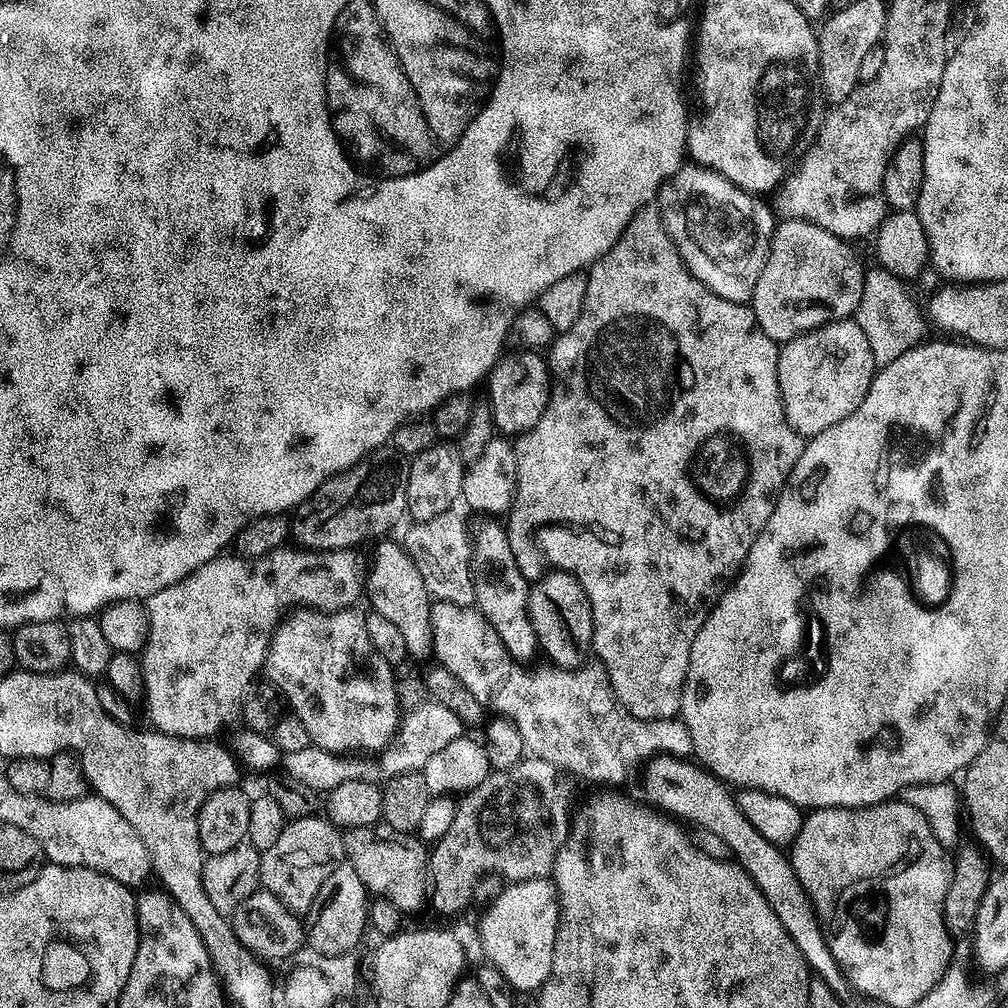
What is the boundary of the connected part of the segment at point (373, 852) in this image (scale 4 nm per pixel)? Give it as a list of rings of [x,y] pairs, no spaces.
[[[383,822],[371,828],[353,828],[345,835],[344,855],[347,863],[358,870],[358,878],[362,878],[369,893],[394,902],[402,914],[418,911],[424,899],[429,899],[430,852],[419,835],[394,830]]]

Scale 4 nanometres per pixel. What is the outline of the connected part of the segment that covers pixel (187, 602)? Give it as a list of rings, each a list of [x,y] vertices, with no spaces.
[[[285,546],[279,548],[278,550],[274,550],[270,554],[266,554],[265,556],[259,556],[258,558],[250,558],[247,560],[245,556],[241,556],[239,554],[231,554],[232,556],[228,556],[229,554],[221,554],[215,556],[210,562],[206,562],[202,566],[198,566],[198,570],[194,570],[190,573],[186,578],[182,578],[178,582],[174,582],[174,586],[166,586],[166,590],[158,590],[158,594],[154,594],[153,596],[148,597],[146,601],[146,607],[148,609],[148,641],[144,643],[144,651],[142,655],[139,657],[140,661],[140,669],[144,671],[144,700],[148,702],[148,716],[152,719],[151,727],[158,732],[164,732],[167,736],[185,736],[187,740],[199,740],[201,738],[212,738],[217,734],[216,731],[219,730],[223,724],[228,724],[232,719],[237,719],[240,716],[240,707],[242,706],[242,702],[244,701],[244,695],[246,694],[246,690],[250,685],[254,683],[254,681],[261,675],[264,659],[266,658],[266,654],[268,653],[268,644],[272,641],[272,634],[276,630],[277,624],[280,623],[282,617],[289,610],[295,609],[297,606],[307,606],[313,610],[319,610],[321,612],[342,612],[353,607],[352,604],[356,599],[361,599],[362,593],[366,588],[366,564],[360,561],[359,551],[350,549],[350,548],[339,548],[338,550],[330,550],[329,552],[317,552],[310,548],[301,548],[299,546]]]

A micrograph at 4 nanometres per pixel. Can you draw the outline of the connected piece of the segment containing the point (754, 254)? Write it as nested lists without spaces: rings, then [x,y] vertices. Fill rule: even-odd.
[[[685,163],[660,188],[658,207],[660,221],[668,237],[674,242],[676,253],[682,262],[699,282],[719,297],[727,301],[747,303],[751,301],[754,286],[762,272],[762,266],[768,257],[768,244],[772,240],[774,212],[771,207],[759,204],[751,192],[744,192],[734,182],[712,168],[703,168],[701,164]]]

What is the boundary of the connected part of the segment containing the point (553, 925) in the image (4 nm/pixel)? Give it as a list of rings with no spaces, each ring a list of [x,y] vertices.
[[[551,879],[518,880],[509,883],[492,900],[492,905],[480,920],[480,944],[484,947],[483,959],[492,964],[510,982],[513,990],[520,994],[532,994],[540,989],[550,974],[554,962],[554,942],[560,925],[560,899],[556,896],[556,885]]]

